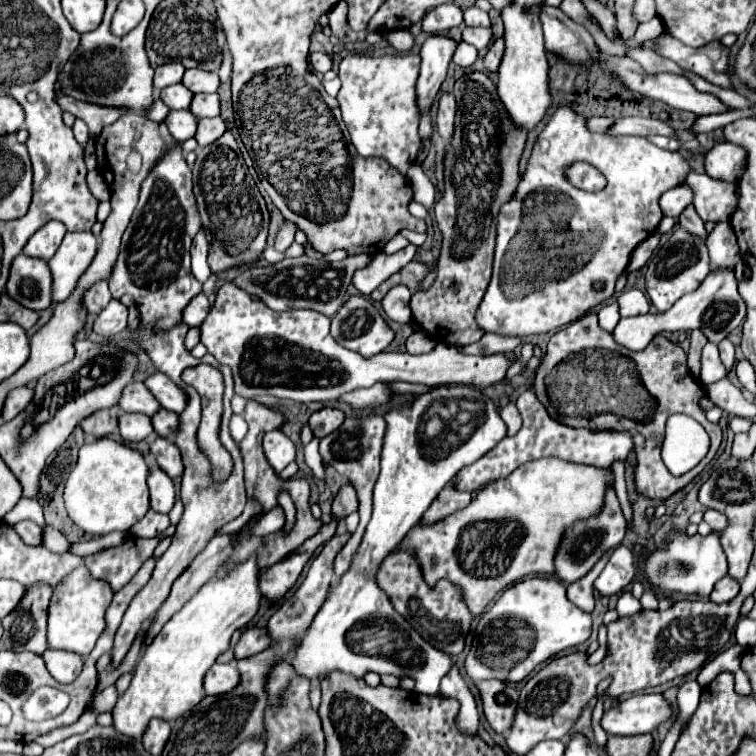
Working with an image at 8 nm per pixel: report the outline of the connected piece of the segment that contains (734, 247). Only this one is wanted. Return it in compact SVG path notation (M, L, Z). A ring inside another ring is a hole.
M716 223L716 227L708 233L706 247L710 251L710 271L716 271L716 267L732 267L732 271L736 269L740 251L730 223Z

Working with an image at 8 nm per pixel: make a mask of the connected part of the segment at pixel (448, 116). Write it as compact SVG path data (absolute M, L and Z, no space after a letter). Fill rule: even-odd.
M448 93L448 95L442 95L440 107L436 113L436 129L446 143L448 139L452 139L454 125L456 125L456 99L452 93Z

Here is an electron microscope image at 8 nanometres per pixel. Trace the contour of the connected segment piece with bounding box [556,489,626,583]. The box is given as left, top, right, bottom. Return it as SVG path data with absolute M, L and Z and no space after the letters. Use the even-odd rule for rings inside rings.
M612 489L606 491L606 499L604 499L604 509L598 517L592 517L588 521L578 521L574 523L568 533L562 539L562 545L556 553L556 575L558 579L566 581L566 583L574 583L580 577L584 577L594 563L610 549L618 547L624 539L624 531L626 531L626 519L620 511L620 503L616 499L616 493Z

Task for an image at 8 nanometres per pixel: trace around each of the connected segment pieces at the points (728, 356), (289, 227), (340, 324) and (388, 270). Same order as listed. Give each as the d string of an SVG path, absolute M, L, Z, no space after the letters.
M730 339L720 341L720 343L718 343L718 349L720 349L720 359L722 359L722 363L724 363L724 365L726 365L726 369L730 371L730 369L732 369L732 365L734 365L734 361L736 361L732 341L730 341Z
M286 221L286 225L282 225L276 235L276 245L274 245L276 251L286 251L294 243L294 233L296 233L296 225L292 221Z
M352 295L332 319L332 337L346 349L372 357L382 353L394 339L378 309L362 295Z
M408 245L392 255L374 255L372 261L364 267L364 269L358 269L354 273L354 287L362 293L362 295L370 295L380 283L384 283L390 275L394 275L396 271L400 271L416 253L416 247L414 245Z

